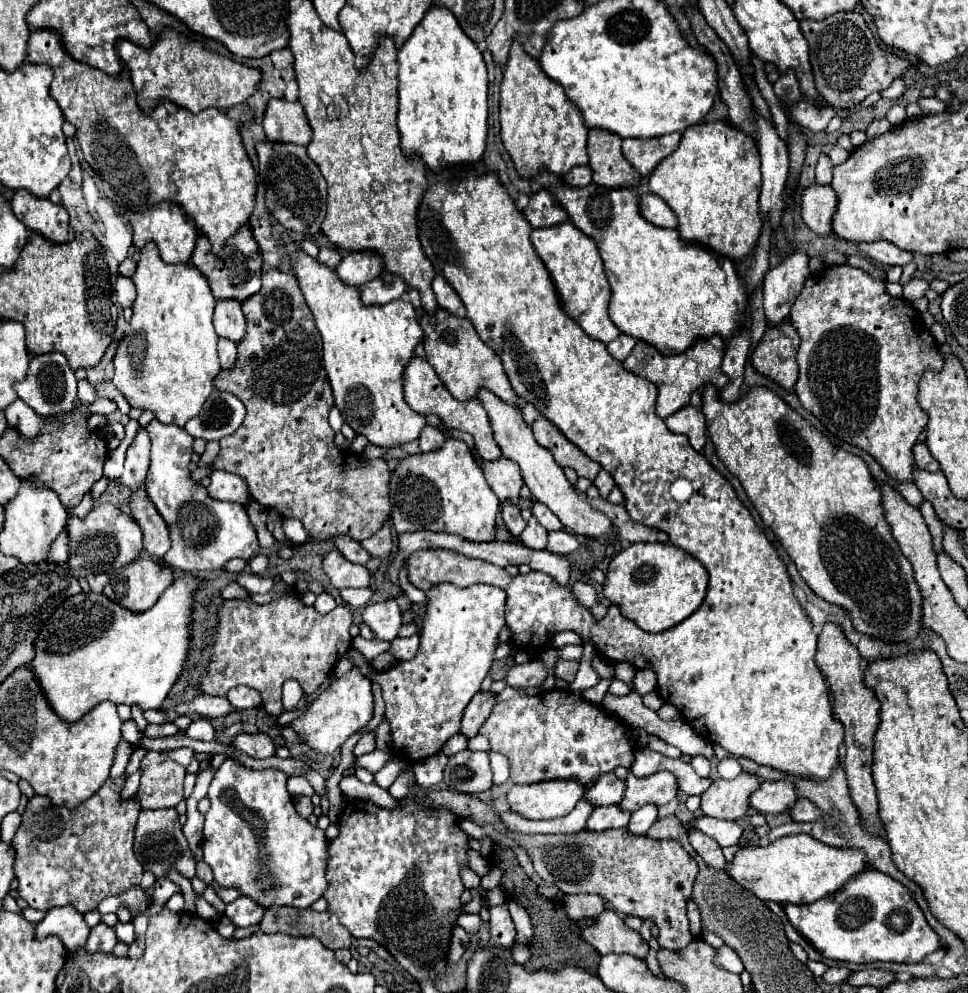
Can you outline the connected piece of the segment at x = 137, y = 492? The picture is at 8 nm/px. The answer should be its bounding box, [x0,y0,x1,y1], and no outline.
[130,482,170,558]

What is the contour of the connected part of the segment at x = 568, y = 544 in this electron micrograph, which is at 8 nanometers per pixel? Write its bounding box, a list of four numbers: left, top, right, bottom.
[546,530,578,554]

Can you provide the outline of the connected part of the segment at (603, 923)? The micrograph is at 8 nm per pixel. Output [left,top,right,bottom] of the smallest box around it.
[582,910,650,960]

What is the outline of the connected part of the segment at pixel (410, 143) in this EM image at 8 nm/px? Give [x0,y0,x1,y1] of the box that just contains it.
[398,6,488,172]

